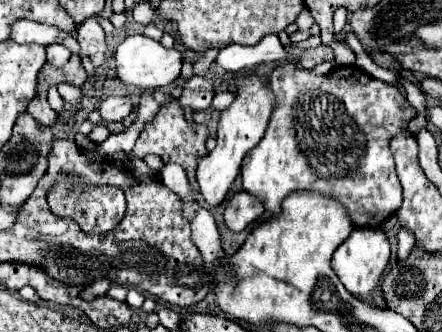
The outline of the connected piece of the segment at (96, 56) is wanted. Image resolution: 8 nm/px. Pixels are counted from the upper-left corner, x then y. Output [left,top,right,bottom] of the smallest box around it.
[76,17,106,67]

